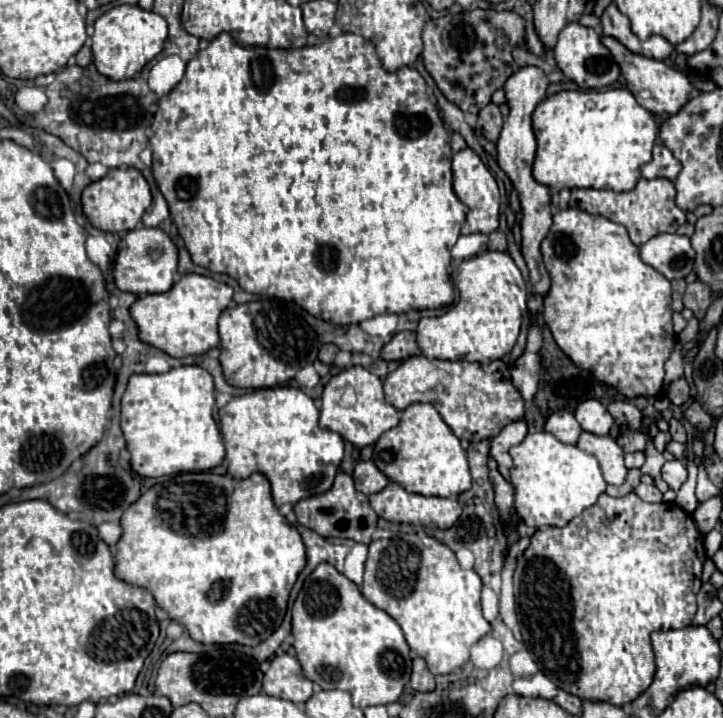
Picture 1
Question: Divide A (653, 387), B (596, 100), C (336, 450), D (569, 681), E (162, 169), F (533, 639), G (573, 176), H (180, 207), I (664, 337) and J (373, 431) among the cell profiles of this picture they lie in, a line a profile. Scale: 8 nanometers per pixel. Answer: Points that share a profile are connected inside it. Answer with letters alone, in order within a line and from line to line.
A I
B G
C
D F
E H
J

